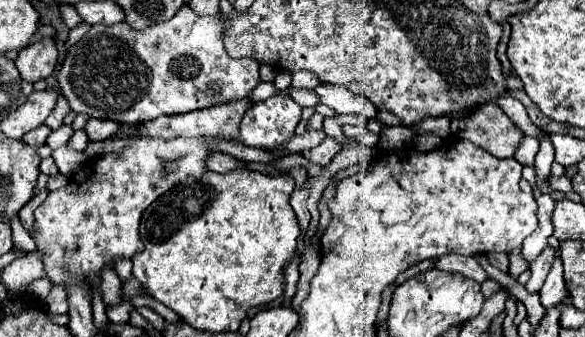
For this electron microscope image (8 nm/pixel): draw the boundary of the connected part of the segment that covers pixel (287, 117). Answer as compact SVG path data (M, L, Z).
M274 95L266 101L254 103L240 121L240 135L238 143L248 147L262 147L262 149L276 149L288 143L294 137L294 129L302 119L302 107L290 95Z

